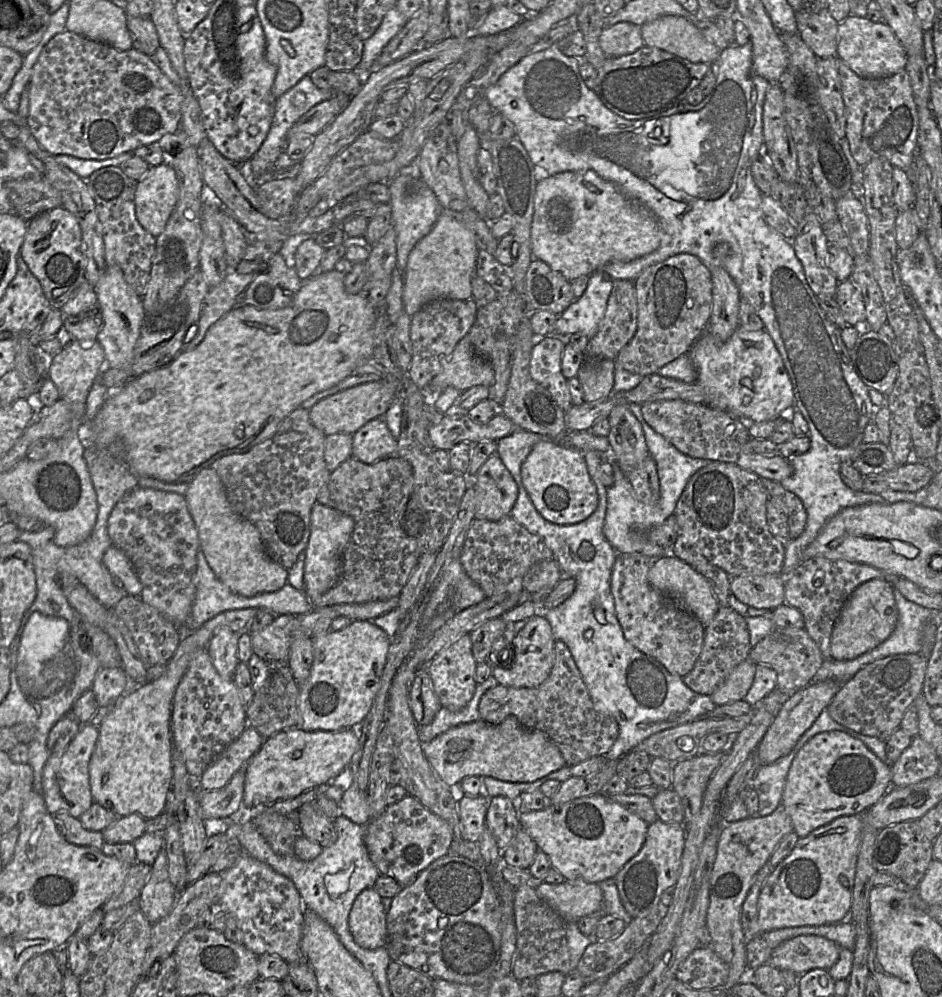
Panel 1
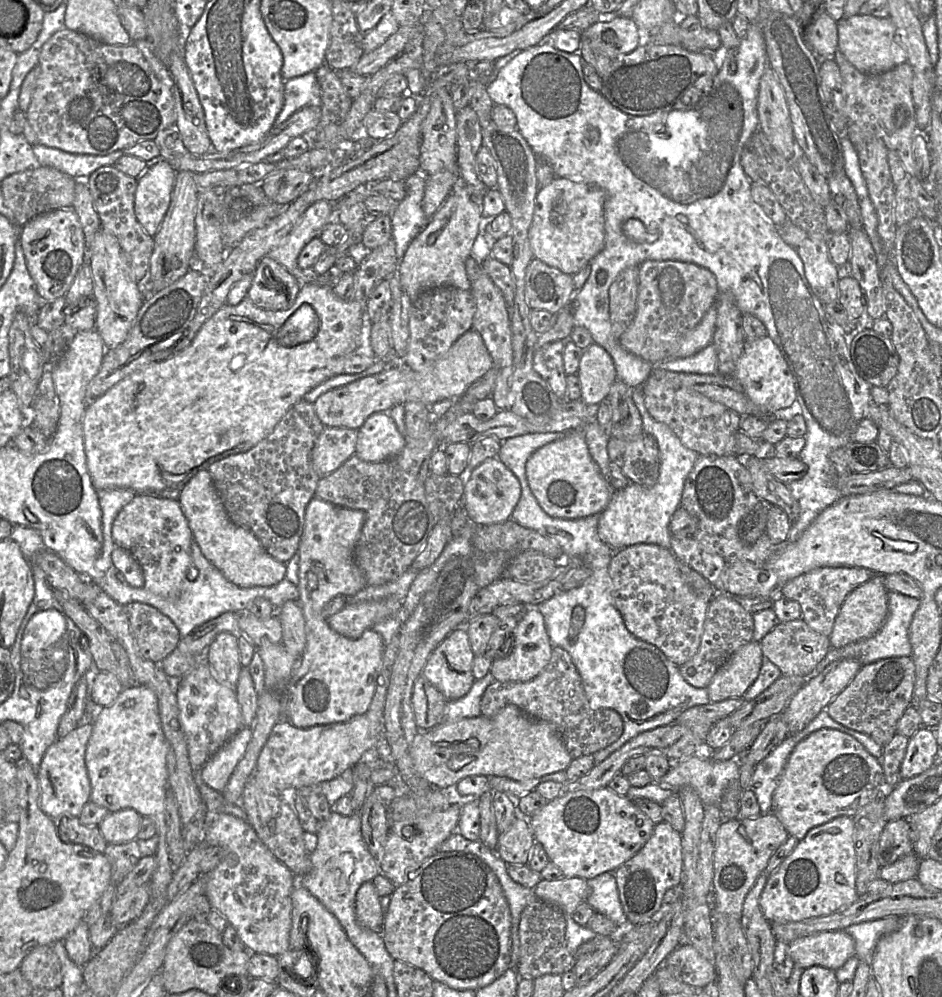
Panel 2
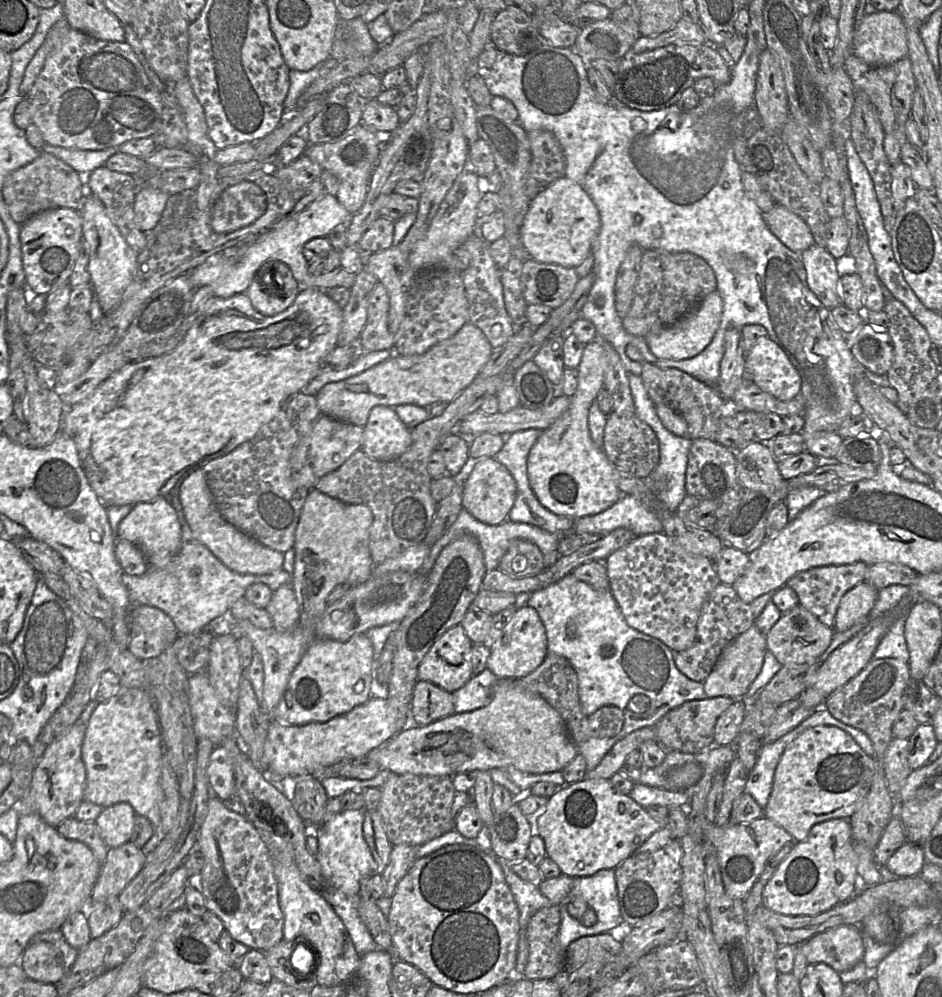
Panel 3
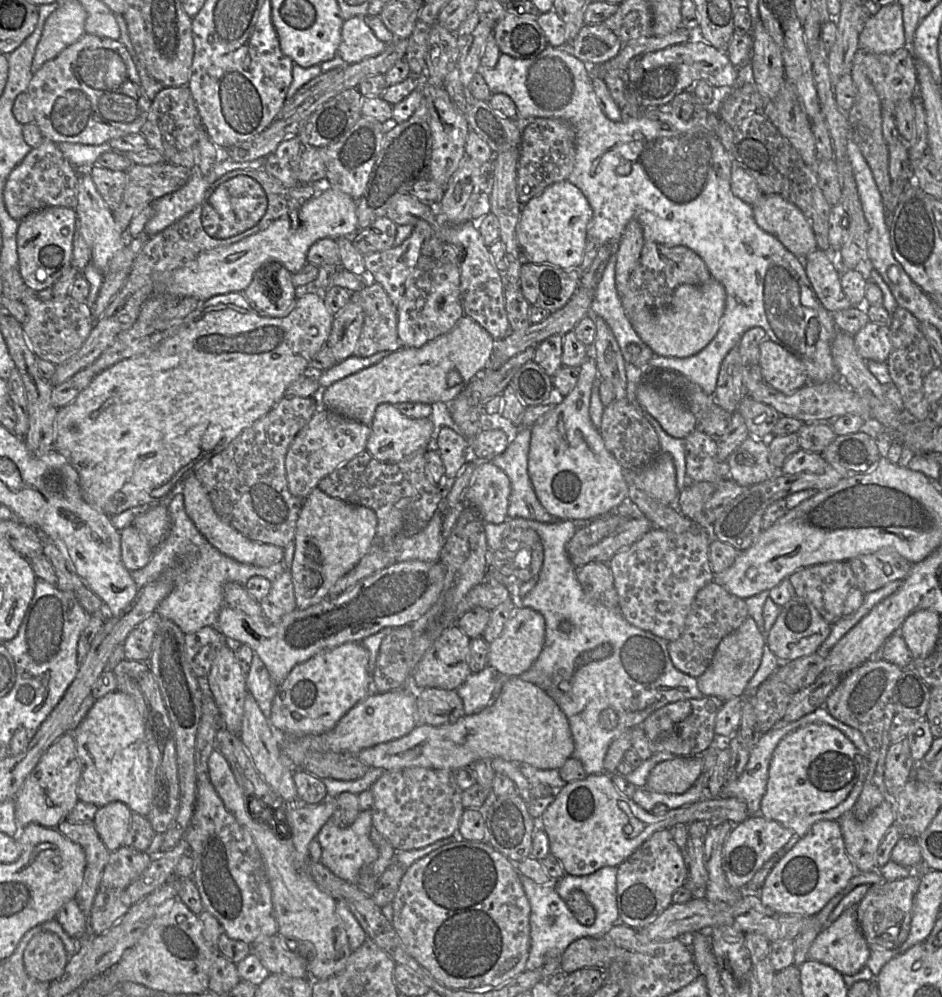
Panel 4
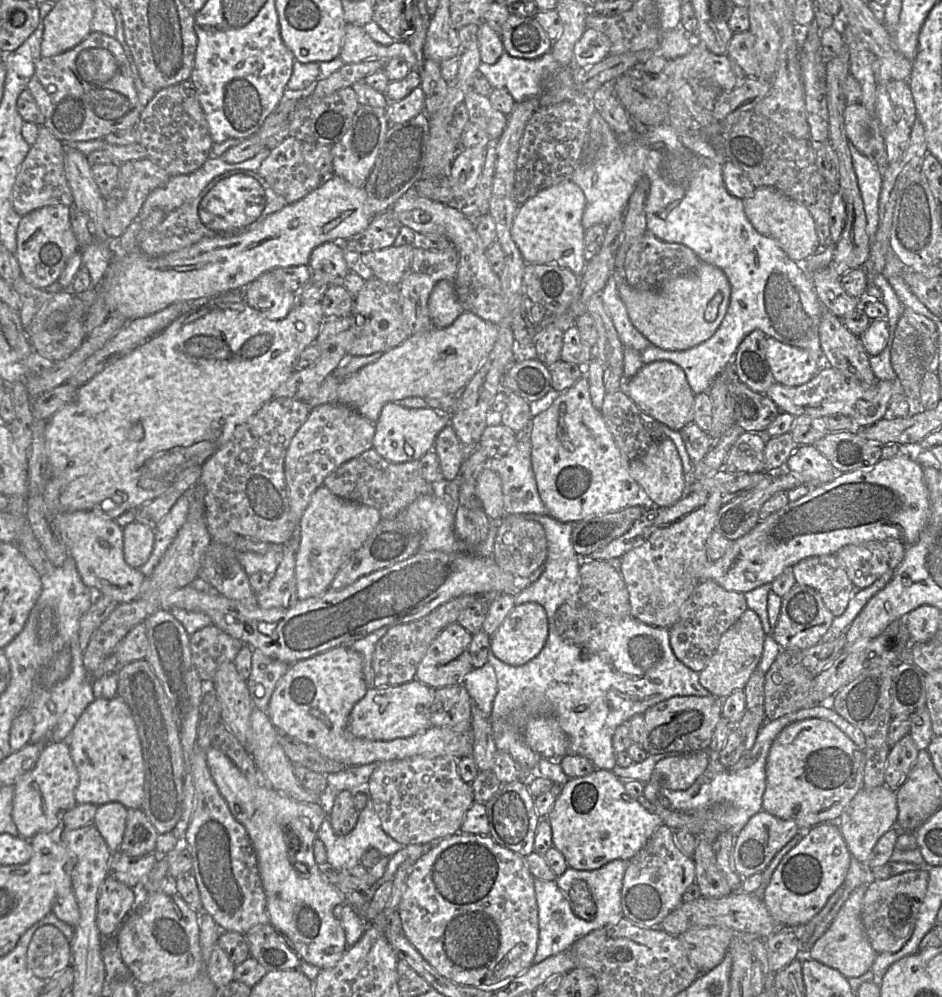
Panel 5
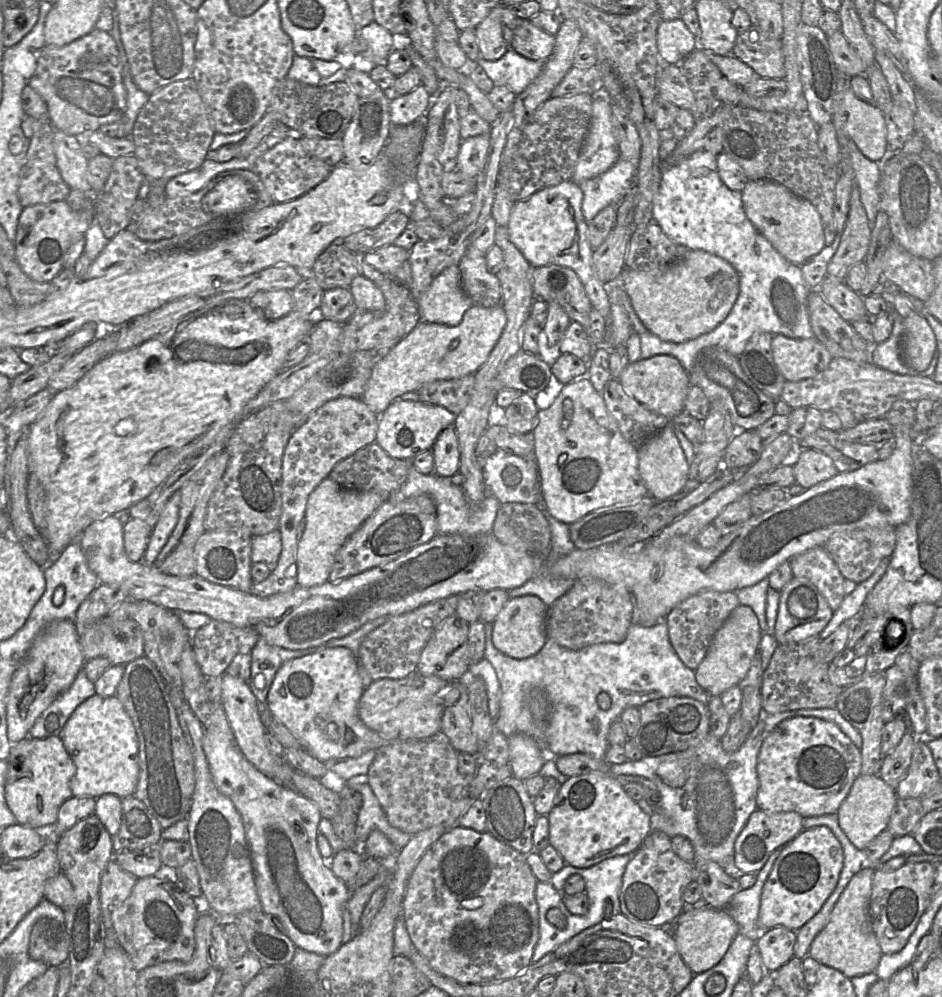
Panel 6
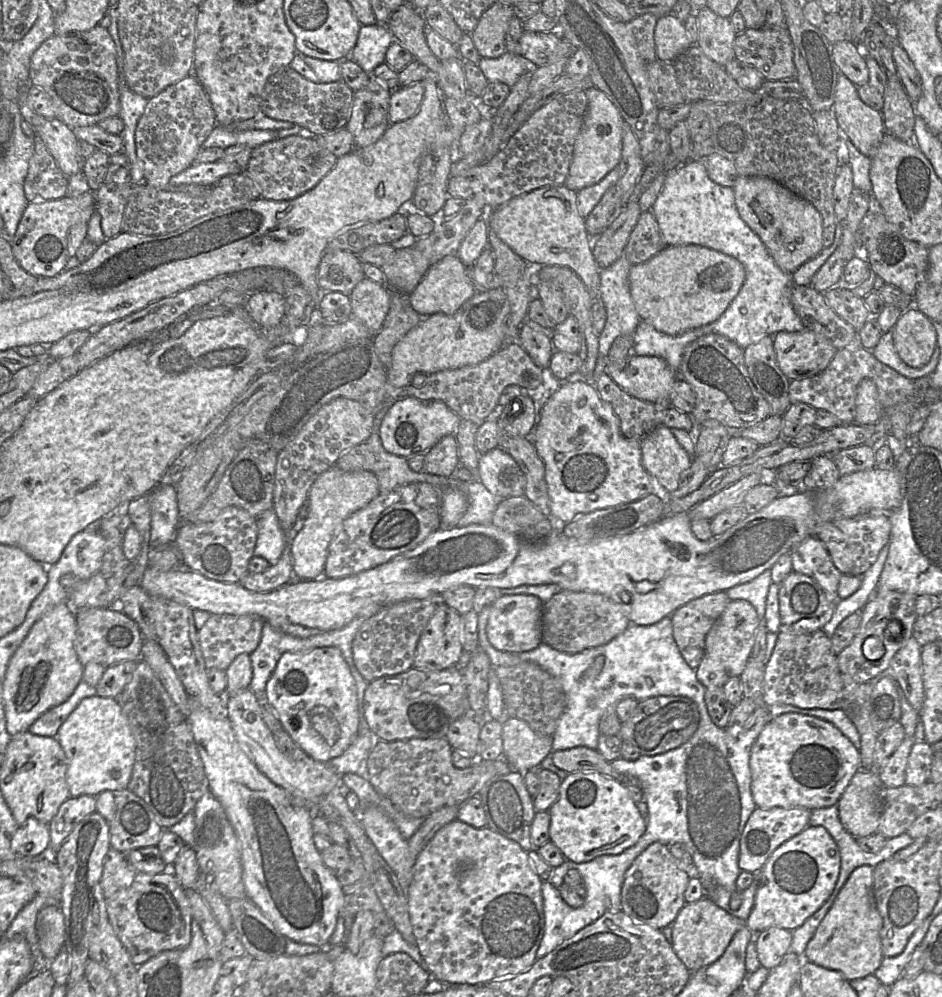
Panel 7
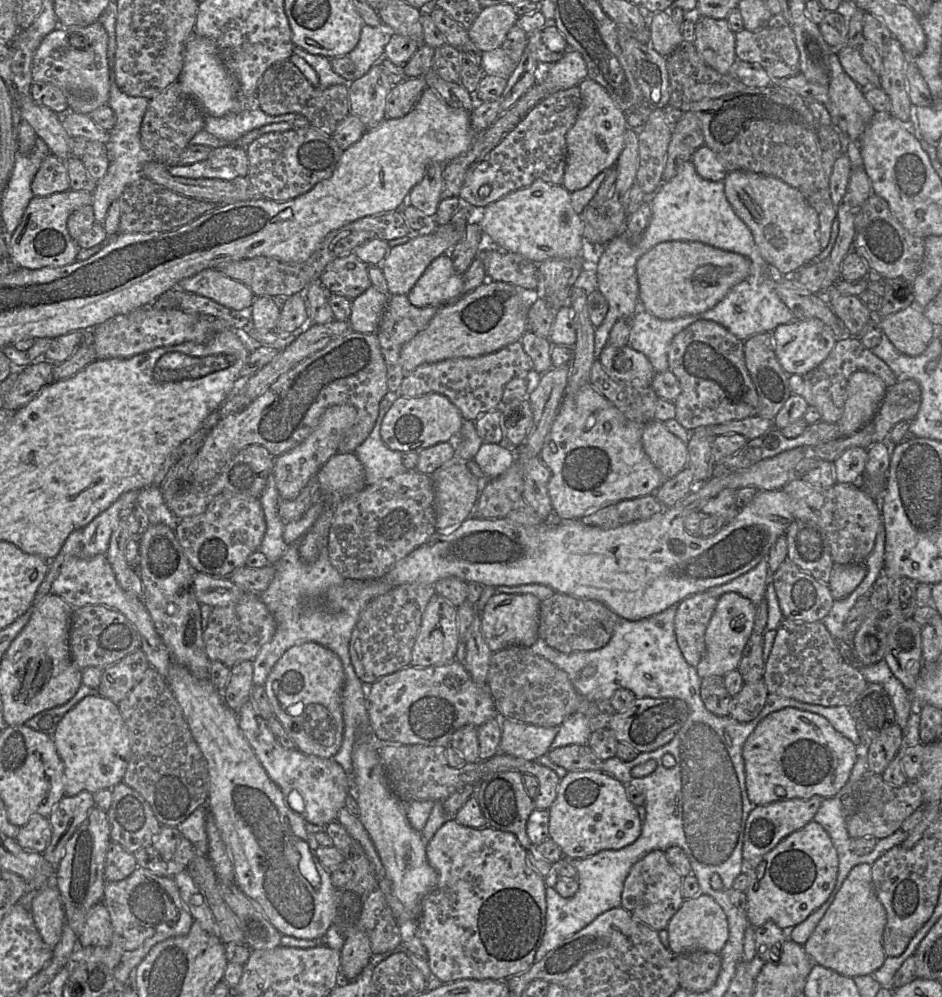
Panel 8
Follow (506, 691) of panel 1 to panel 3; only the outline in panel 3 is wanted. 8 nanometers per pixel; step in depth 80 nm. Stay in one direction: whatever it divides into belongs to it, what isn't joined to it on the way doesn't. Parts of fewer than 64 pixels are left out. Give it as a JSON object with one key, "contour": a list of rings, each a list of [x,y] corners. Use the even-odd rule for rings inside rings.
{"contour":[[[548,654],[543,663],[536,668],[531,674],[523,678],[501,678],[497,679],[493,684],[492,695],[494,693],[494,689],[499,684],[513,684],[515,688],[522,688],[528,692],[537,694],[545,699],[563,718],[568,733],[572,739],[572,741],[578,745],[582,742],[587,741],[590,738],[609,738],[616,736],[624,722],[624,717],[622,711],[615,706],[604,706],[598,709],[593,714],[587,716],[582,712],[579,694],[578,694],[578,677],[576,671],[574,670],[571,663],[563,656],[557,654]]]}

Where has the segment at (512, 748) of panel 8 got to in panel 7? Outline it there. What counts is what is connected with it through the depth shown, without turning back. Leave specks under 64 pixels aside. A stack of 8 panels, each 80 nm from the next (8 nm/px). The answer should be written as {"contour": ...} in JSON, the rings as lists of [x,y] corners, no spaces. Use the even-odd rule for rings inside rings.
{"contour":[[[505,717],[502,739],[503,756],[514,771],[524,774],[538,768],[552,753],[552,736],[535,732],[526,722]]]}

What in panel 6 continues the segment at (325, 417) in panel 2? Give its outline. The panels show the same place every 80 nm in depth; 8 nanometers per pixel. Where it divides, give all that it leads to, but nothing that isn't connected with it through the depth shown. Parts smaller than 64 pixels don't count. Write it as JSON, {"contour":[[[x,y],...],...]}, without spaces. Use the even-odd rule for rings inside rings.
{"contour":[[[473,304],[456,326],[420,321],[417,326],[374,365],[371,377],[361,399],[376,415],[383,413],[389,405],[406,392],[418,391],[423,385],[436,380],[457,379],[474,374],[487,360],[506,325],[506,314],[502,305],[482,307]]]}

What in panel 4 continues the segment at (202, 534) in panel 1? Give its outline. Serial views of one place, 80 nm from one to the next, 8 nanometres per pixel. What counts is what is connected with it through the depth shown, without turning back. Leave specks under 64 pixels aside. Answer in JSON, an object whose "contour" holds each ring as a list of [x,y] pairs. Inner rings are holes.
{"contour":[[[194,471],[182,479],[181,493],[184,496],[184,506],[188,517],[193,521],[198,531],[207,539],[207,541],[221,553],[238,562],[259,567],[268,567],[283,561],[283,548],[273,544],[252,540],[241,534],[219,517],[206,490],[195,476]]]}

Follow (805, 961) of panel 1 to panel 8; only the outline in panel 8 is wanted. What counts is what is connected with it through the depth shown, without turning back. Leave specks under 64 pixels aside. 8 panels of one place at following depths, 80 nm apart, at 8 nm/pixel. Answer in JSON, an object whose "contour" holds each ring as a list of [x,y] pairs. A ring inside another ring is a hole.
{"contour":[[[861,863],[850,871],[804,948],[815,964],[846,977],[873,975],[887,957],[883,948],[885,926],[886,911],[875,893],[872,866]]]}

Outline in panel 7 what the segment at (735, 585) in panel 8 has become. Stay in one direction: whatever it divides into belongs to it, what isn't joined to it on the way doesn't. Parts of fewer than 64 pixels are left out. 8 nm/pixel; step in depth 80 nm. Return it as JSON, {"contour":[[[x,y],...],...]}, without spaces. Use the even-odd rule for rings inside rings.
{"contour":[[[769,569],[750,582],[739,584],[721,592],[725,592],[730,600],[748,601],[755,608],[758,618],[761,620],[765,617],[766,599],[771,583],[771,569]]]}

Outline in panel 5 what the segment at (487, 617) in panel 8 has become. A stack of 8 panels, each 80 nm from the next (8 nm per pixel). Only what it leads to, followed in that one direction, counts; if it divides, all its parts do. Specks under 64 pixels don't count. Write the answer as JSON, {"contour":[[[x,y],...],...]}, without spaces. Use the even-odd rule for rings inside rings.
{"contour":[[[536,602],[518,604],[491,636],[490,650],[500,661],[512,666],[521,666],[539,654],[547,640],[548,632],[549,620],[540,604]]]}

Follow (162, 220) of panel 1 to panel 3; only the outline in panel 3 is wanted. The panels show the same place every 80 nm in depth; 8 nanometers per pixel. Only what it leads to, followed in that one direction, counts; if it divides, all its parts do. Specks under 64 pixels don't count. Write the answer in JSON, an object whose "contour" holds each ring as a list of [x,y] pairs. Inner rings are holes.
{"contour":[[[138,188],[134,202],[134,222],[138,229],[150,232],[157,226],[169,196],[155,188]]]}

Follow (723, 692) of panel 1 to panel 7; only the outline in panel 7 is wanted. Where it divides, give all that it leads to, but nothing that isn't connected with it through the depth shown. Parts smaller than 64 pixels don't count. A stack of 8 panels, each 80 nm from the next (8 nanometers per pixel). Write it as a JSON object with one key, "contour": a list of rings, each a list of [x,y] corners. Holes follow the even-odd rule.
{"contour":[[[730,600],[724,612],[706,635],[705,653],[696,671],[696,677],[705,687],[723,687],[732,677],[739,677],[753,650],[760,619],[755,608],[746,600]]]}

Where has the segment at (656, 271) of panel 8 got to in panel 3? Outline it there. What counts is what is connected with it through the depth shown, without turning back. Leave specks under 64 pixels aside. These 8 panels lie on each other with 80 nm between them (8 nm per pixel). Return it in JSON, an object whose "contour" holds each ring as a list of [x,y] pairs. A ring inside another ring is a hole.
{"contour":[[[717,290],[705,296],[697,306],[673,325],[645,337],[650,351],[659,359],[684,360],[701,353],[712,341],[720,324],[723,300]]]}

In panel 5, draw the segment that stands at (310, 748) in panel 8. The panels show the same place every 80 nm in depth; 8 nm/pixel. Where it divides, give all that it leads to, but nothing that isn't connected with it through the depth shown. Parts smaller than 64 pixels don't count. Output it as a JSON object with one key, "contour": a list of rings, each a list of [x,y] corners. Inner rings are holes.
{"contour":[[[341,645],[293,663],[278,681],[267,715],[281,734],[310,745],[323,756],[347,767],[415,756],[452,756],[455,759],[471,756],[474,742],[471,729],[458,733],[447,727],[432,725],[415,735],[388,741],[353,735],[348,728],[349,715],[367,690],[363,656],[350,645]]]}

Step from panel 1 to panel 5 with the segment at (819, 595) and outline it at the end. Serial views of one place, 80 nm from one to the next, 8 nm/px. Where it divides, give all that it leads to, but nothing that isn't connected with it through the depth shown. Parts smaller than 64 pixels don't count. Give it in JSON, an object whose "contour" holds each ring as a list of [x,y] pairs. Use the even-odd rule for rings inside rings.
{"contour":[[[835,555],[805,558],[792,567],[796,584],[816,590],[834,617],[846,610],[855,587]]]}

